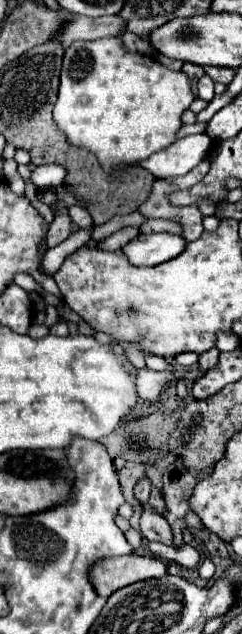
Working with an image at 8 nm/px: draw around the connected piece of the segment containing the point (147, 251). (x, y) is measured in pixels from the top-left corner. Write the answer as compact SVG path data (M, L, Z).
M154 233L154 235L138 235L130 243L122 247L124 257L136 267L152 267L164 263L186 247L186 241L172 233Z

